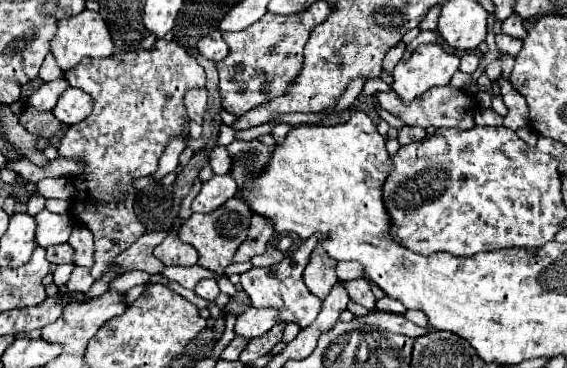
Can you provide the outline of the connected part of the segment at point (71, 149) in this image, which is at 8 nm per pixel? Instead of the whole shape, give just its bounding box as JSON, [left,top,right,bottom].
[58,40,206,280]

